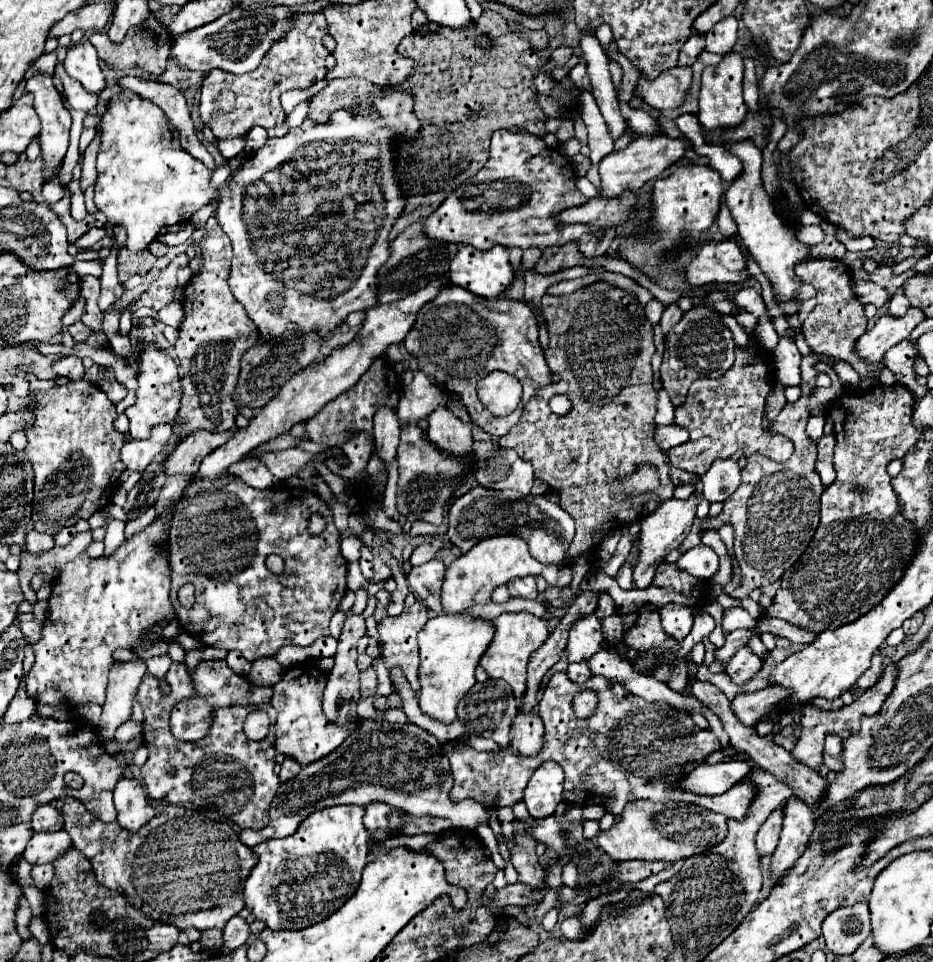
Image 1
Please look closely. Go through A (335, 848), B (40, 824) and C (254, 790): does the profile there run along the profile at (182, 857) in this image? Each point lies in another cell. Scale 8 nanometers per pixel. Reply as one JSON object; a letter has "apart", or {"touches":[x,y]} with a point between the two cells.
{"A":{"touches":[248,875]},"B":{"touches":[61,814]},"C":{"touches":[172,804]}}

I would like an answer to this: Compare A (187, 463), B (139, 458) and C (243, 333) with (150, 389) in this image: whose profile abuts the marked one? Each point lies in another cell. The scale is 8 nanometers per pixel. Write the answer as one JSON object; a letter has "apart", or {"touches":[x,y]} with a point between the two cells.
{"A":"apart","B":{"touches":[135,437]},"C":{"touches":[179,382]}}

